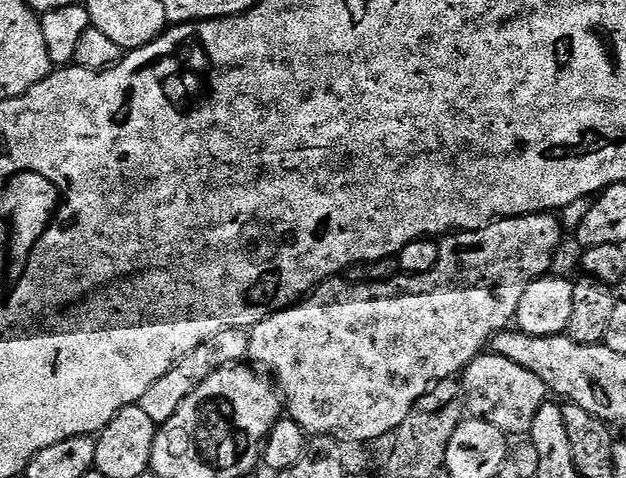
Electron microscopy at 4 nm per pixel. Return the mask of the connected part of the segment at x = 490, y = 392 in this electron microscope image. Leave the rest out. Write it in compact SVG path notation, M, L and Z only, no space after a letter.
M489 351L475 357L462 370L461 381L460 393L464 398L465 412L471 418L487 421L507 435L529 434L536 411L540 411L540 407L548 401L546 384L536 379L532 371L520 367L520 363L512 363L512 359L504 359Z

